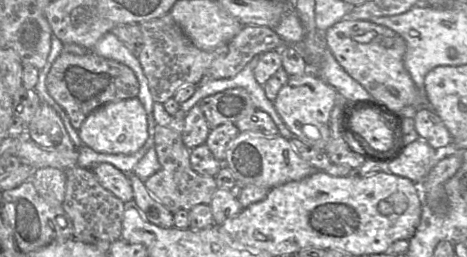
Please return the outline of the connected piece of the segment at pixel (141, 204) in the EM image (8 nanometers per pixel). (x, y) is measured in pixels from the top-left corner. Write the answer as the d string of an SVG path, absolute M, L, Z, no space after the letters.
M125 173L130 177L133 189L132 205L150 223L161 228L174 228L173 213L155 200L145 187L143 181L133 173Z

